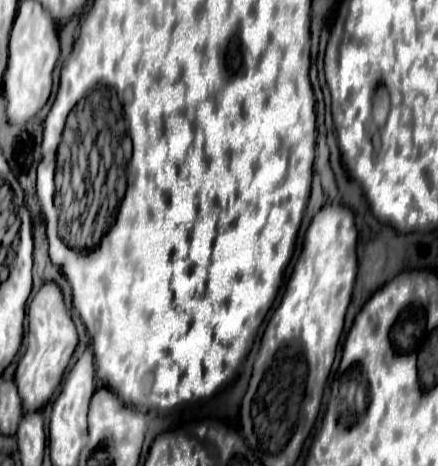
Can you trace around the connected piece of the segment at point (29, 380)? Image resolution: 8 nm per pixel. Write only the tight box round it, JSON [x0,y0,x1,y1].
[14,283,78,413]

